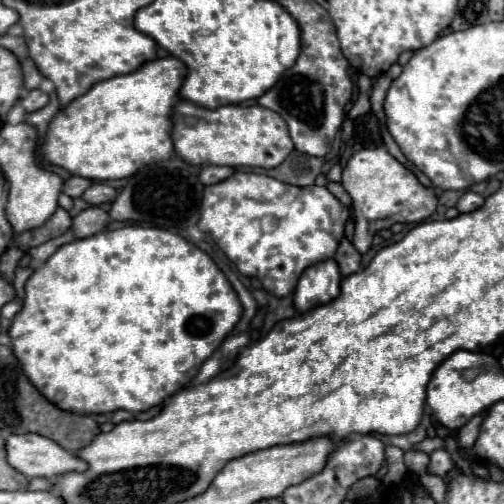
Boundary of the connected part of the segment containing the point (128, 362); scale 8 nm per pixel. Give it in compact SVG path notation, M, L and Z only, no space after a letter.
M129 225L123 229L103 231L93 237L75 239L67 245L61 245L57 253L51 255L43 267L35 269L35 273L25 283L23 309L13 317L9 327L9 337L13 343L13 353L21 363L25 377L55 407L71 413L111 413L119 409L139 413L163 403L163 399L181 391L197 375L199 365L217 351L225 335L229 335L229 331L237 325L239 317L241 317L241 303L237 303L237 295L233 287L229 287L229 281L225 279L225 275L221 275L219 267L211 261L207 253L185 241L181 235L169 233L165 229Z

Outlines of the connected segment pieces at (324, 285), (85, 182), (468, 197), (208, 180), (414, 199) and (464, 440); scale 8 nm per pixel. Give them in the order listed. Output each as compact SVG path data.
M333 259L307 267L295 289L295 307L299 313L307 313L319 305L333 301L339 295L339 267Z
M71 177L65 185L63 185L63 191L69 195L69 197L81 197L83 191L91 185L89 179L81 179L81 177Z
M465 191L465 193L459 197L459 201L457 201L457 209L459 209L459 213L471 213L471 211L479 209L479 207L483 205L483 201L485 201L485 199L483 199L479 193Z
M203 167L203 171L199 173L199 179L201 183L205 185L213 185L213 183L219 183L219 181L225 181L227 177L231 177L235 173L233 167Z
M361 149L357 151L347 167L343 169L343 187L353 199L353 215L355 215L355 235L353 245L359 253L365 253L371 247L373 235L379 229L391 227L393 223L421 223L431 217L437 209L437 195L433 187L425 187L419 179L401 165L393 155L385 149Z
M475 415L465 427L459 429L459 447L461 449L471 449L473 447L473 443L477 441L481 423L483 423L483 417L481 415Z

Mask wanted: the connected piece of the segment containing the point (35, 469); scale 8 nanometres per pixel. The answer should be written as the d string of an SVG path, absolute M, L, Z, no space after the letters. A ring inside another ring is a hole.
M37 433L11 435L7 439L7 459L11 467L27 477L59 477L87 469L87 463L75 453Z

